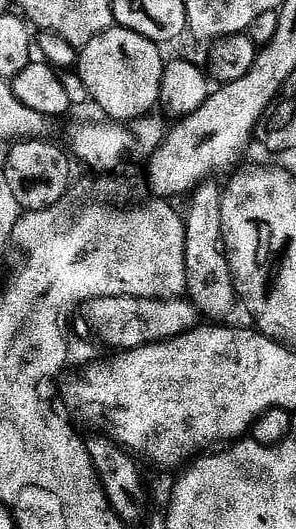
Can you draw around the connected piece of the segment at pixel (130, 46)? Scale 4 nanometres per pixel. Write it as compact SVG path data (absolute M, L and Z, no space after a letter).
M121 28L106 30L81 47L78 78L107 119L130 124L133 118L145 119L159 105L164 57L158 50L161 50L159 43Z

